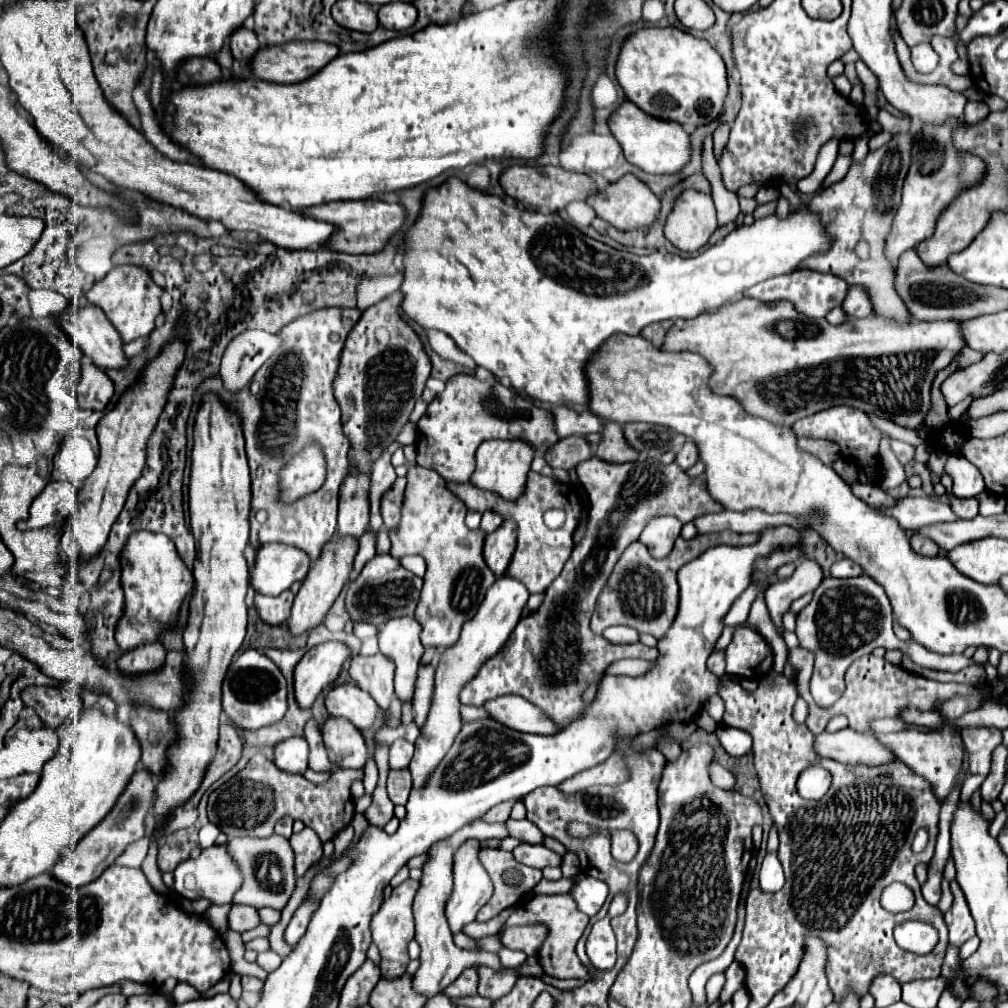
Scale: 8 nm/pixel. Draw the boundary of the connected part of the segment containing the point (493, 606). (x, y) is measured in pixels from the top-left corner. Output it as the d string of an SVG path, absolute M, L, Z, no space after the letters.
M509 574L501 576L495 580L495 584L489 588L483 604L479 606L477 614L465 622L461 638L457 640L457 646L447 648L441 654L441 662L435 672L435 694L433 694L433 704L427 716L425 726L421 728L421 736L415 742L415 756L409 764L409 772L413 776L413 786L421 788L433 768L441 762L441 758L449 752L449 746L453 744L457 732L461 730L461 716L459 716L459 690L477 674L481 664L495 656L503 642L509 638L517 622L521 620L521 612L527 604L529 590L523 586L519 578L513 578Z

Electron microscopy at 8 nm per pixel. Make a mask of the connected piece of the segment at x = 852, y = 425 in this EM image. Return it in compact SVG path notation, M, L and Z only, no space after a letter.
M831 406L825 408L817 414L811 414L807 418L801 418L793 424L793 430L797 436L813 436L813 438L825 438L833 440L841 446L841 454L847 460L853 460L857 466L863 464L871 476L875 476L877 470L877 450L879 450L879 440L881 440L881 430L871 422L871 418L851 406Z

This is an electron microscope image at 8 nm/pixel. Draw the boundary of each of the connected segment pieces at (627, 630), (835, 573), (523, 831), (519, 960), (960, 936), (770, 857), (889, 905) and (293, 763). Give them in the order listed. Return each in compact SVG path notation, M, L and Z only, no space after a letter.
M611 626L603 632L603 636L613 644L633 644L639 640L639 634L629 626Z
M839 560L831 566L831 576L833 578L851 578L851 576L859 576L861 568L853 562L853 560Z
M507 820L507 828L509 828L509 834L513 838L521 838L521 842L543 844L545 840L541 830L537 830L537 826L533 826L533 822L527 822L527 820Z
M501 946L499 952L497 952L497 958L501 960L501 966L503 966L503 968L513 968L513 966L523 964L527 956L525 956L523 952L519 952L519 950L511 950L511 948L507 948L507 946Z
M951 880L951 892L953 892L953 906L945 912L945 924L949 928L949 944L961 946L975 934L975 926L965 896L955 880Z
M767 854L765 860L763 860L763 866L761 866L761 872L759 872L759 884L761 884L761 890L763 892L779 892L783 888L783 868L781 868L781 862L777 858L777 854Z
M903 882L889 884L881 894L881 906L889 912L905 912L911 910L915 904L915 896L909 886Z
M289 738L275 746L275 760L281 770L303 774L309 768L309 746L305 738Z

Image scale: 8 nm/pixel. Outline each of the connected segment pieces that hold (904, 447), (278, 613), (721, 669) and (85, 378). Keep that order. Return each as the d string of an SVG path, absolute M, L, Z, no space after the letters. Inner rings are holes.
M891 440L891 448L893 448L893 452L897 454L897 458L899 458L901 464L907 464L907 462L913 460L913 446L911 446L911 444Z
M285 590L279 596L261 596L255 594L255 610L267 624L283 624L289 618L291 604L293 604L291 590Z
M713 652L707 660L707 668L715 674L715 676L721 676L725 674L725 660L723 660L723 652Z
M83 362L77 396L81 408L103 410L113 396L113 382L99 366L95 366L93 362Z

